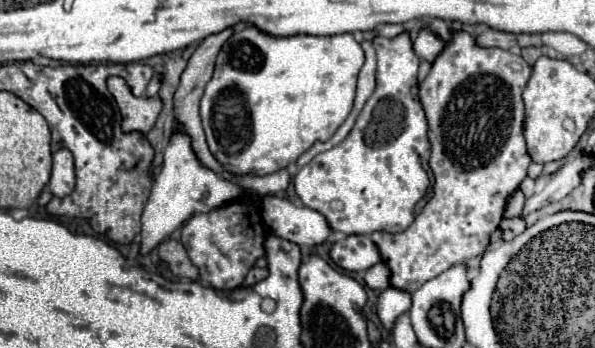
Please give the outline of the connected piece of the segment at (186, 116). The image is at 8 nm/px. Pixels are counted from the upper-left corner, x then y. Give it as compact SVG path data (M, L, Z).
M225 29L223 33L217 33L217 35L209 35L207 39L201 41L201 45L195 49L195 53L191 55L185 71L181 73L181 83L175 91L175 97L173 97L173 117L175 117L175 125L177 125L177 131L185 133L191 137L191 147L195 151L195 157L199 159L199 163L211 171L215 171L217 175L223 175L225 179L231 179L231 175L219 165L219 161L215 161L215 157L211 155L209 147L207 147L207 141L205 141L205 133L203 133L203 127L201 127L201 119L199 119L199 99L203 95L203 89L207 85L207 81L211 79L213 75L213 67L215 67L215 57L221 49L221 45L231 37L231 29Z

